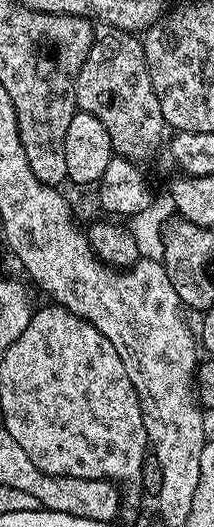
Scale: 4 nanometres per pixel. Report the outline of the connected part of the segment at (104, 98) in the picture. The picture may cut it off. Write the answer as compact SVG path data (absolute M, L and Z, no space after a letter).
M94 24L93 46L83 63L83 71L79 71L75 95L78 110L95 115L95 119L107 127L116 156L144 163L148 157L156 155L160 145L162 148L167 126L151 83L145 46L140 36L119 27Z

